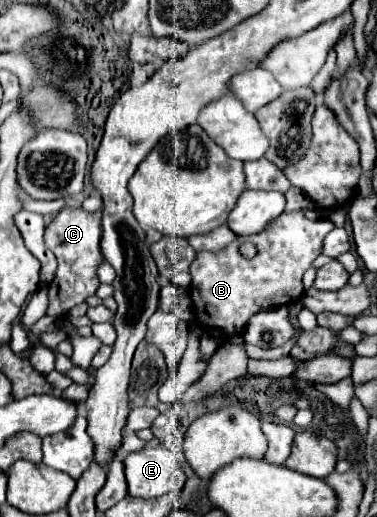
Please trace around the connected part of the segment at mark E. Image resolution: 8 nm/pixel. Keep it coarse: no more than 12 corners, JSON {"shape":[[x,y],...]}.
{"shape":[[160,445],[124,457],[128,495],[182,493],[178,455]]}

